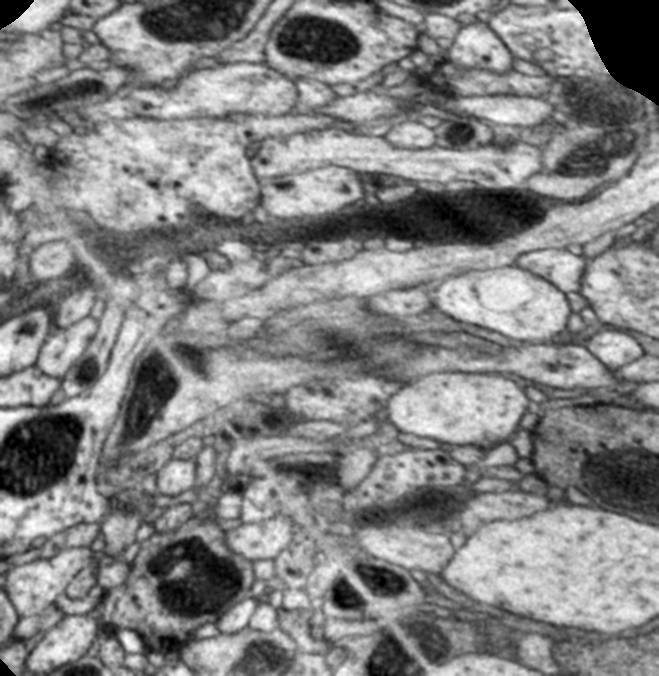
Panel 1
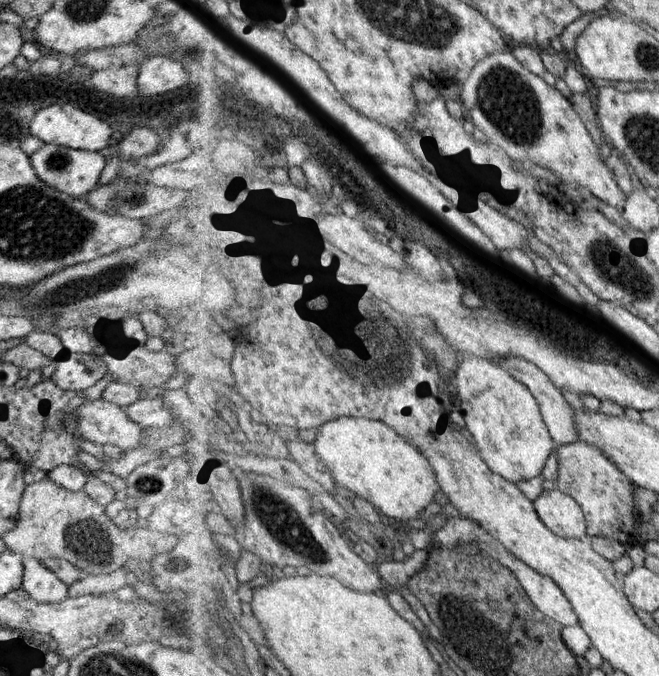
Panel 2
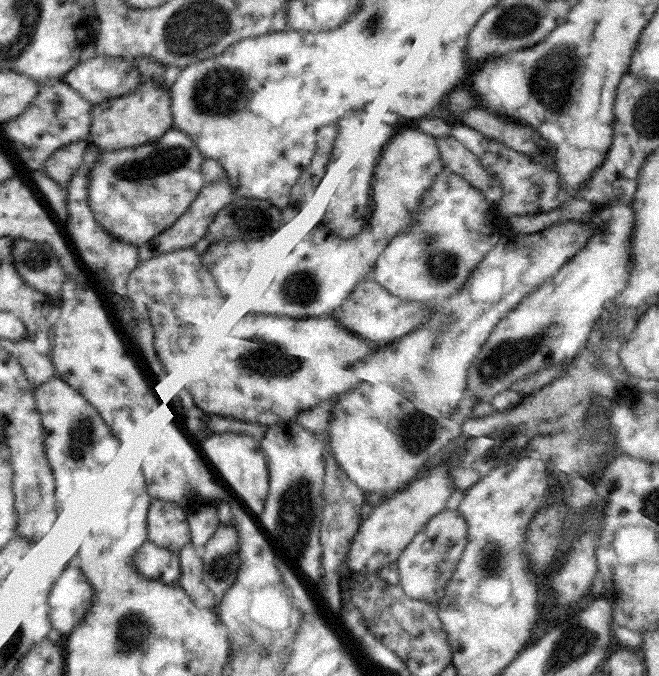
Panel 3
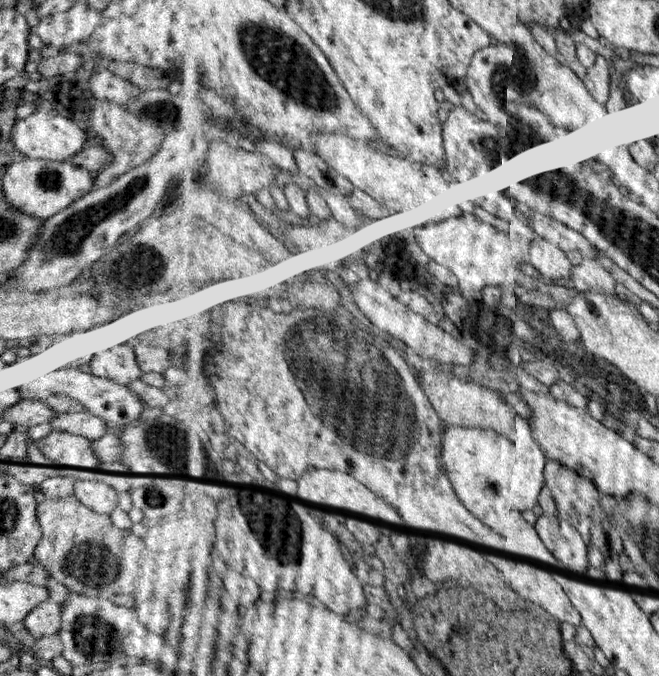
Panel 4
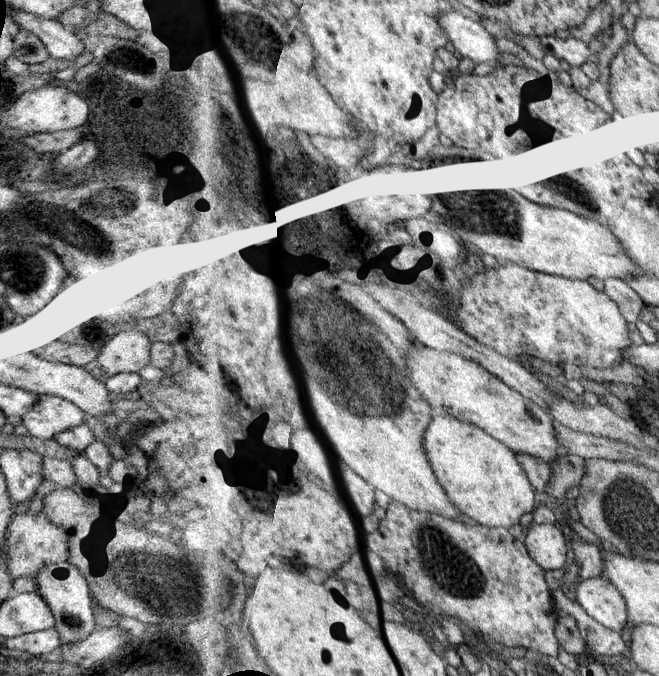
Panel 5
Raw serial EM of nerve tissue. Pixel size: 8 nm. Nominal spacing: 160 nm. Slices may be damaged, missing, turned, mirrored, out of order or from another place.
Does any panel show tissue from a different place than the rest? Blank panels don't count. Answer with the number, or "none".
3

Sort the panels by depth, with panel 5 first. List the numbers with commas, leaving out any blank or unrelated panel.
5, 4, 2, 1

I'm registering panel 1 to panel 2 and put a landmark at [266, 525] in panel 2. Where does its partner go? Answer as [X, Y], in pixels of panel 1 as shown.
[400, 529]

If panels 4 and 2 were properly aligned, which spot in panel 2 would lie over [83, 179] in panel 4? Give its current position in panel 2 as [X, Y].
[98, 161]

